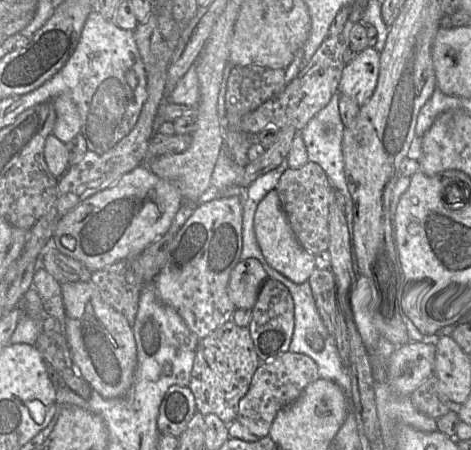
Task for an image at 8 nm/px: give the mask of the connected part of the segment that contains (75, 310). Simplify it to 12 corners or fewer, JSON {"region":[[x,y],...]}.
{"region":[[93,283],[61,284],[74,366],[104,398],[137,365],[127,319]]}

